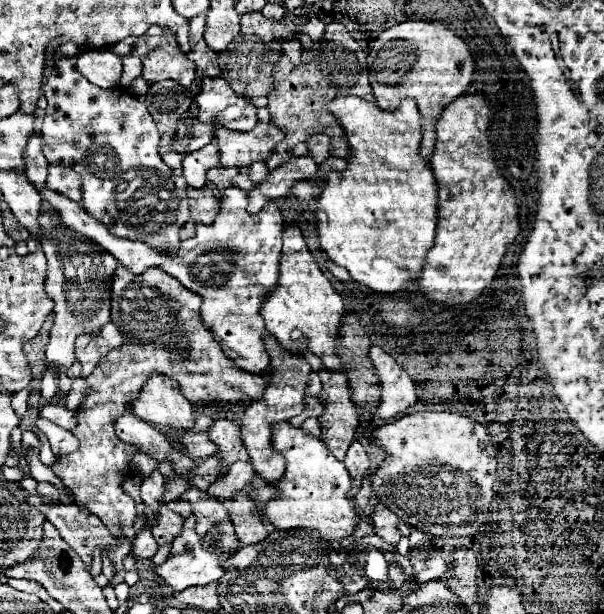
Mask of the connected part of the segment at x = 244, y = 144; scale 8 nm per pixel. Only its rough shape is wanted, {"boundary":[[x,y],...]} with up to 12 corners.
{"boundary":[[261,121],[247,133],[217,127],[221,167],[265,161],[285,133]]}

